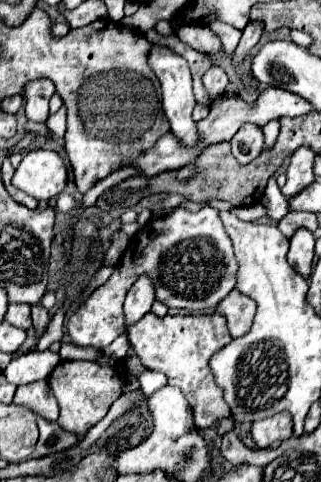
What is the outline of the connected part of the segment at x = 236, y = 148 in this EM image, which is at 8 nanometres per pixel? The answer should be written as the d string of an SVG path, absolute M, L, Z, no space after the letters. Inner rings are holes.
M246 123L238 129L238 133L232 137L230 141L232 145L232 155L236 157L236 161L240 165L246 165L250 161L254 161L262 147L264 147L264 133L262 127L254 125L254 123Z

